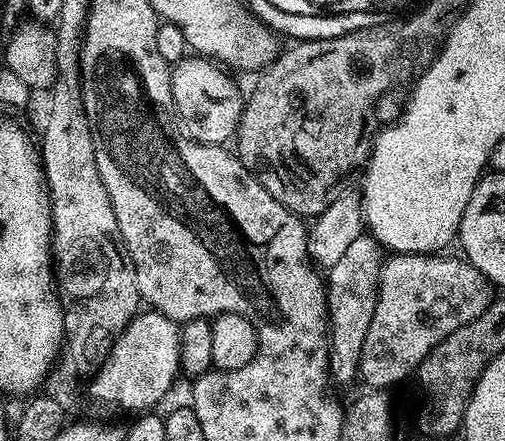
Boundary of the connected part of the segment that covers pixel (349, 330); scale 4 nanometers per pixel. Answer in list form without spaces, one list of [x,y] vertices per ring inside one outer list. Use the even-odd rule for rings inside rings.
[[[370,233],[359,235],[349,249],[326,271],[327,321],[329,323],[329,374],[339,382],[356,381],[361,360],[361,348],[365,344],[365,332],[369,332],[369,320],[373,320],[373,308],[377,304],[379,277],[385,261],[384,247]]]

